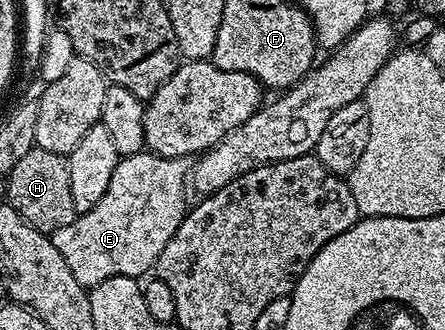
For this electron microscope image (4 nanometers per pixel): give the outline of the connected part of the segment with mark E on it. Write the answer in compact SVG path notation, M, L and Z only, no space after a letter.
M150 152L120 157L117 168L113 168L113 180L109 180L109 188L105 188L105 196L101 196L101 201L93 204L89 212L76 216L73 224L56 230L50 235L51 243L57 248L57 252L65 256L65 264L69 264L69 272L77 276L77 284L90 288L113 276L129 276L139 280L154 267L161 256L161 248L169 244L173 232L177 232L189 209L189 201L187 202L189 164L187 168L187 162L186 157L166 158Z

